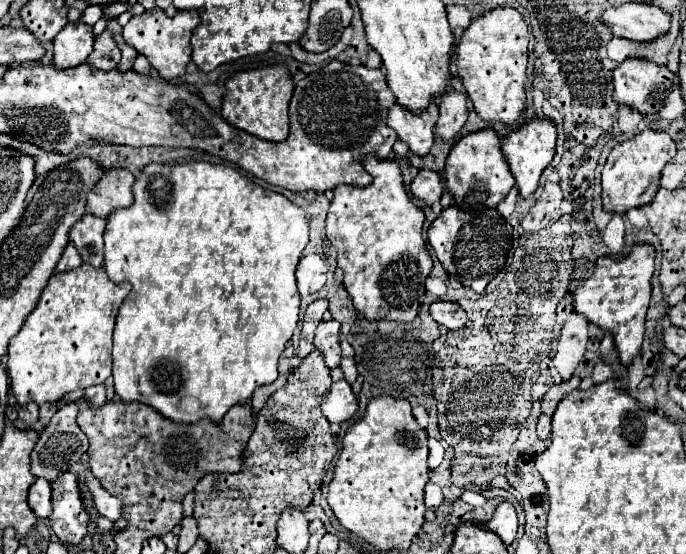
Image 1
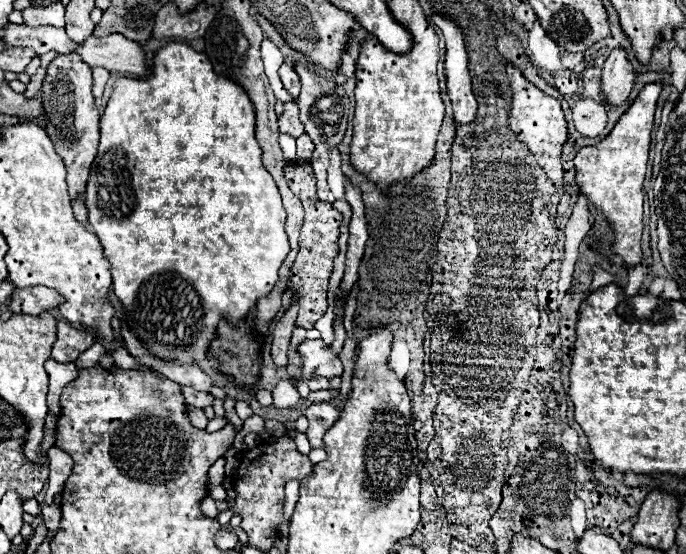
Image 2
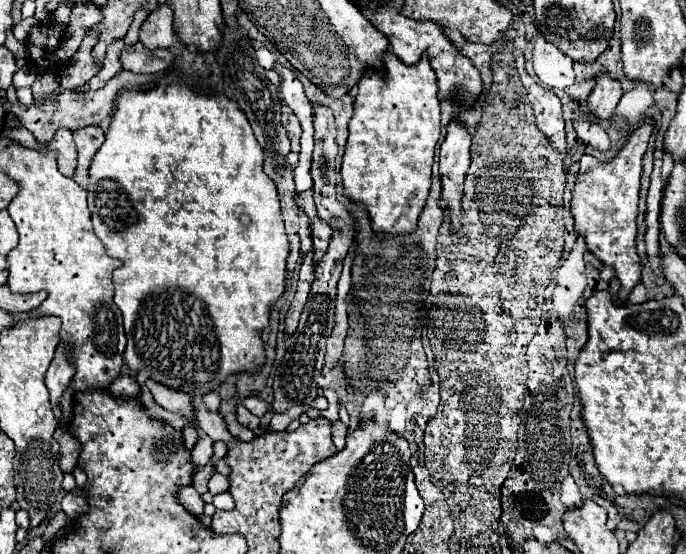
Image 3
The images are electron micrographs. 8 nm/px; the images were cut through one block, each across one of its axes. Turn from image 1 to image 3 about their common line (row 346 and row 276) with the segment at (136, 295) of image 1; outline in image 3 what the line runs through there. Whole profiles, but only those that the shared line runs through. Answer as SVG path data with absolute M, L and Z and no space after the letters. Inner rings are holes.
M171 81L168 86L156 86L148 90L128 90L116 100L110 126L106 130L104 144L96 152L90 164L90 184L88 184L88 206L92 212L92 224L96 236L106 246L108 254L122 258L122 266L114 272L114 302L122 310L124 330L128 346L124 358L128 368L136 374L138 370L148 370L150 378L162 382L168 388L182 390L186 394L204 396L210 390L218 390L230 374L250 370L256 372L264 362L264 348L260 340L262 328L270 320L270 304L284 292L284 266L288 256L288 238L284 232L284 222L280 214L276 184L262 170L264 152L256 142L248 118L240 112L238 104L217 92L196 92L186 82Z

